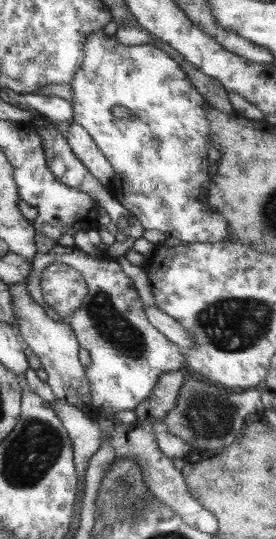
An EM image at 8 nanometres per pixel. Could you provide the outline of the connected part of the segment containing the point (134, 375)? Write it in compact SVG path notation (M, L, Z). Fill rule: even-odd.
M59 244L54 245L47 253L38 251L34 256L27 290L32 300L40 304L54 321L68 324L80 347L90 353L90 364L85 366L86 377L90 385L92 405L100 412L103 410L114 416L120 411L132 411L153 392L158 377L186 366L186 353L160 333L144 315L144 304L138 290L118 261L91 257L92 255L76 247L62 247ZM52 263L62 263L78 270L87 285L82 305L66 321L52 306L43 303L40 287L42 270Z

